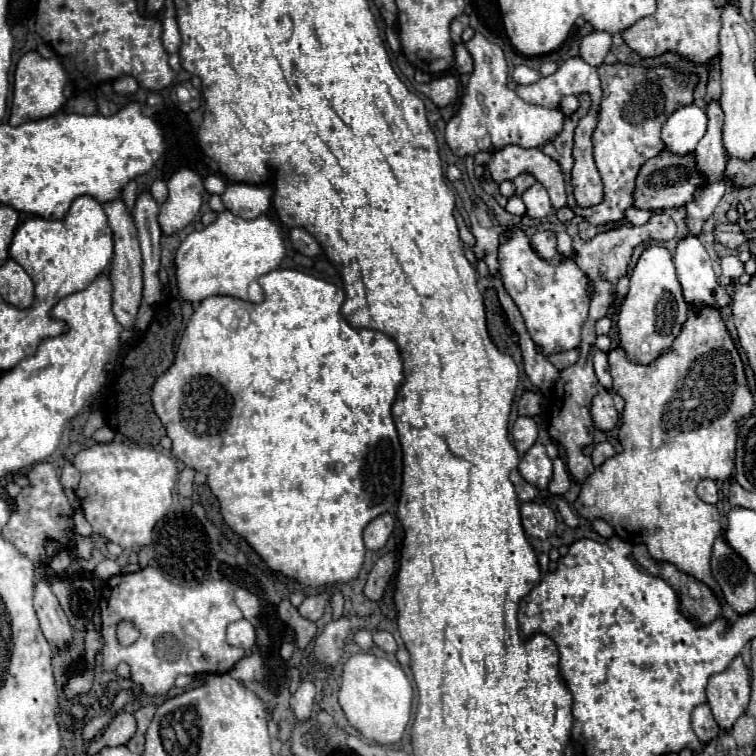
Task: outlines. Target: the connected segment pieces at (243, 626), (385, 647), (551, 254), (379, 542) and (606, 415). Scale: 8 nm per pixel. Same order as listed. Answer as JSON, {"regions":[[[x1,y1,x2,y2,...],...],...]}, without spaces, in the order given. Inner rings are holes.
{"regions":[[[245,618,229,624,229,626,227,626,227,642,229,642,231,646,237,646,237,648,243,648,245,652,249,652,249,650,253,648,253,644,257,642,253,624,247,622]],[[379,630,373,634,373,642,383,650,383,652,397,652,397,644,395,644,395,638,385,632,385,630]],[[537,232,531,236,531,246,543,260,555,260,557,250,555,250,555,232]],[[381,514,375,520,371,520,363,532,367,550,381,550,389,540,393,528,395,528,395,520,391,514]],[[601,390,595,398,593,398,593,404,591,404,591,416,593,416,593,422,599,430,603,432,609,432,613,430,617,424,619,424,619,414,613,406,613,396,609,390]]]}

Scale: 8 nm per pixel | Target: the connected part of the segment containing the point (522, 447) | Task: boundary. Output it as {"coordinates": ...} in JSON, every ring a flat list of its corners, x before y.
{"coordinates":[[519,416,517,422,513,424,513,446,515,450,523,456,535,442,537,442,537,426,531,418,525,418,525,416]]}

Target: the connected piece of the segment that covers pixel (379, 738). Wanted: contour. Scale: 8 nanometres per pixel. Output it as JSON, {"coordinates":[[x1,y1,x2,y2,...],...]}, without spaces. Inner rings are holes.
{"coordinates":[[369,652,353,654,343,664,339,704,349,720,367,740,375,744,395,744,401,740,405,726,409,724,412,707,413,688,395,655,375,656]]}

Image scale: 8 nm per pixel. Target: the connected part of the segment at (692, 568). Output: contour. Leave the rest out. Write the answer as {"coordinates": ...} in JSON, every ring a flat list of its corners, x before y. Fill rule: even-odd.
{"coordinates":[[703,308,699,314,689,312,675,346,649,366,639,366,627,360,621,348,609,352,609,366,613,376,613,390,625,398,625,410,619,426,619,440,623,452,605,460,603,466,581,486,575,510,579,516,593,520,603,518,613,526,615,536,631,544,645,544,653,560,669,562,681,572,707,584,723,604,721,588,711,574,711,552,721,532,721,514,715,506,705,504,695,488,703,478,724,481,735,468,735,424,741,416,753,410,753,394,747,388,743,362,733,346,733,340,717,310]]}

